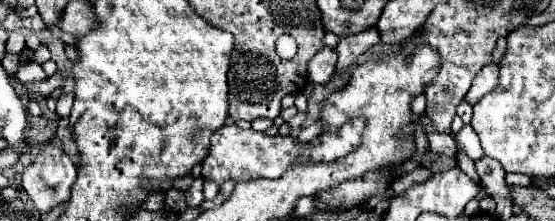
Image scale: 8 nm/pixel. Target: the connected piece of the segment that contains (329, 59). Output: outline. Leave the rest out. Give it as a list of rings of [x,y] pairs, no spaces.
[[[325,47],[323,51],[319,51],[317,57],[313,57],[309,61],[309,81],[311,83],[327,83],[331,79],[331,75],[335,73],[335,65],[337,65],[335,49]]]

